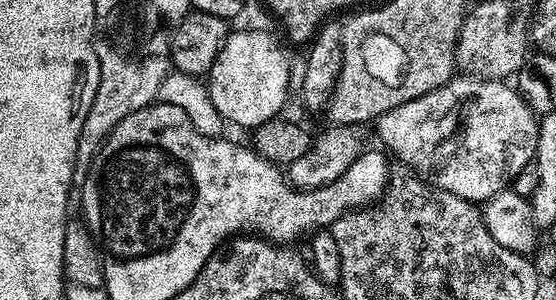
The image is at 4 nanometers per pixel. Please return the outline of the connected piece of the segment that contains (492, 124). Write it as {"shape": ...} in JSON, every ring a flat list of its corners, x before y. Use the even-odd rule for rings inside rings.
{"shape":[[455,76,437,90,427,92,407,104,399,104,399,108,391,108,391,112,376,119,376,126,377,134,381,137,380,145,394,159,397,157,403,165,410,166,418,179,438,190,466,198,471,203,484,204,500,190,506,189,514,176,534,161,539,118,520,91,508,81,480,76]]}

